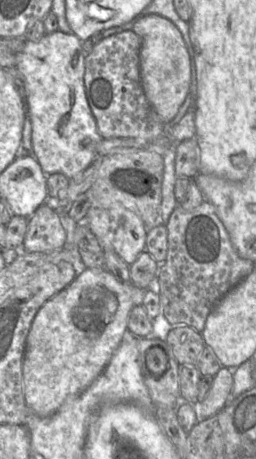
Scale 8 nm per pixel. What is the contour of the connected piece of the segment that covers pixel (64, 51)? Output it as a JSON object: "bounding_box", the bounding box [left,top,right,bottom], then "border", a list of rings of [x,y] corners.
{"bounding_box":[16,31,103,180],"border":[[[56,31],[50,34],[45,34],[37,41],[25,40],[25,44],[21,52],[16,55],[16,68],[21,72],[24,77],[24,96],[28,105],[28,112],[31,117],[32,124],[32,145],[35,153],[35,158],[40,164],[42,170],[46,175],[53,173],[61,173],[68,177],[70,180],[74,177],[81,175],[97,157],[96,148],[100,141],[103,139],[98,131],[96,120],[92,114],[90,105],[87,100],[85,86],[84,86],[84,73],[85,73],[85,56],[82,48],[81,40],[74,34],[66,34],[61,31]]]}

